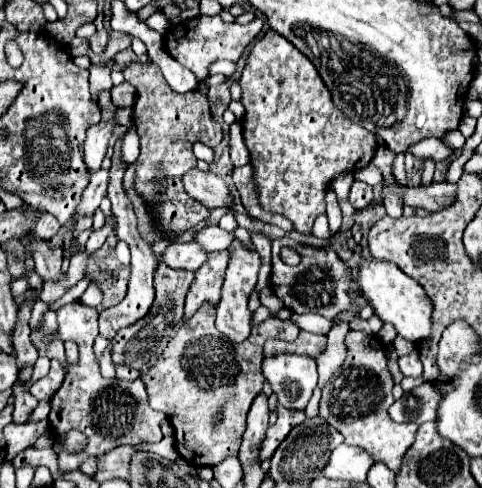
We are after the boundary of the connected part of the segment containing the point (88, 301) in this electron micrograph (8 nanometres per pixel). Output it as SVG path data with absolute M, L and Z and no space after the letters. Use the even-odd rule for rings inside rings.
M90 284L90 286L86 288L86 292L82 294L80 302L86 304L86 306L92 306L92 308L98 306L98 304L102 302L102 292L100 292L100 288L98 288L96 284Z

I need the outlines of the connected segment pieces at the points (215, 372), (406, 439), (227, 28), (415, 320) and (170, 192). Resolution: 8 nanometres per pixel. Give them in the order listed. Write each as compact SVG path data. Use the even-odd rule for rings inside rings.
M264 288L260 292L260 300L264 306L268 306L270 318L254 326L252 334L244 342L230 344L230 340L224 340L224 336L216 332L214 310L204 306L180 326L158 362L142 376L150 406L168 416L180 456L184 456L196 468L214 466L228 456L238 456L248 408L262 392L264 384L264 374L260 368L266 340L278 338L292 342L300 334L300 328L294 322L278 318L284 304L272 296L272 288ZM216 412L224 412L224 418L218 424L212 424L212 416L216 416Z
M350 330L346 334L346 346L348 346L348 354L344 360L344 366L330 378L330 382L324 386L322 390L322 402L320 402L320 418L324 418L330 426L334 426L342 436L344 442L350 446L360 446L362 450L366 450L376 462L384 462L390 470L398 472L400 464L402 464L402 456L406 454L406 450L412 446L414 442L414 432L416 432L416 424L398 424L388 416L388 408L394 404L392 398L392 374L388 372L388 358L386 358L386 346L380 338L376 336L368 336L364 332L354 332Z
M198 16L186 22L170 24L166 32L166 52L176 58L182 66L192 70L198 80L204 80L208 76L208 66L214 60L238 60L246 44L258 36L262 30L262 20L254 18L248 24L236 24L236 22L222 22L220 16Z
M362 256L360 266L358 266L358 286L362 288L362 294L370 300L374 314L382 322L390 322L398 336L410 342L420 342L428 338L430 334L430 314L432 314L432 304L430 298L426 296L424 288L406 276L396 264L376 260L374 256Z
M152 62L130 64L124 70L124 78L136 88L134 128L140 136L140 156L134 186L138 194L146 200L146 204L154 210L156 220L160 222L164 232L182 234L184 230L206 220L210 214L206 206L202 206L184 192L184 186L180 182L182 176L196 166L192 144L200 140L214 148L222 140L220 124L214 122L212 114L208 112L208 100L202 92L172 92L172 88L168 88L168 82L160 74L160 68Z

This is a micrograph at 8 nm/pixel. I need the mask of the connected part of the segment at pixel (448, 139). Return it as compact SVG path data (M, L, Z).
M452 130L442 138L442 142L448 144L450 148L459 149L464 146L466 138L458 130Z

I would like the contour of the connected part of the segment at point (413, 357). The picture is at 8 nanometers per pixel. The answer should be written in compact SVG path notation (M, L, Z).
M416 350L412 354L408 354L408 356L398 358L398 364L400 364L400 370L402 370L404 376L422 378L422 364L420 364L420 356L418 356Z

